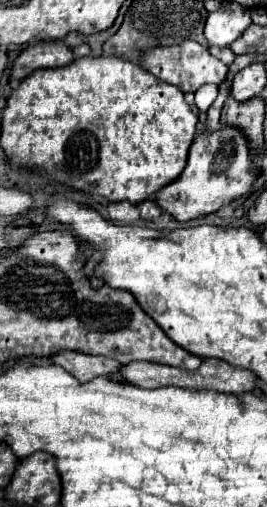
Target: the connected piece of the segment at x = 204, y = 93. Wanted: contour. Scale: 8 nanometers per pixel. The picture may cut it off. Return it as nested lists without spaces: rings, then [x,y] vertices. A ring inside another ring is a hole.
[[[202,86],[196,94],[196,106],[200,112],[206,112],[210,108],[210,104],[216,100],[218,96],[218,86]]]

